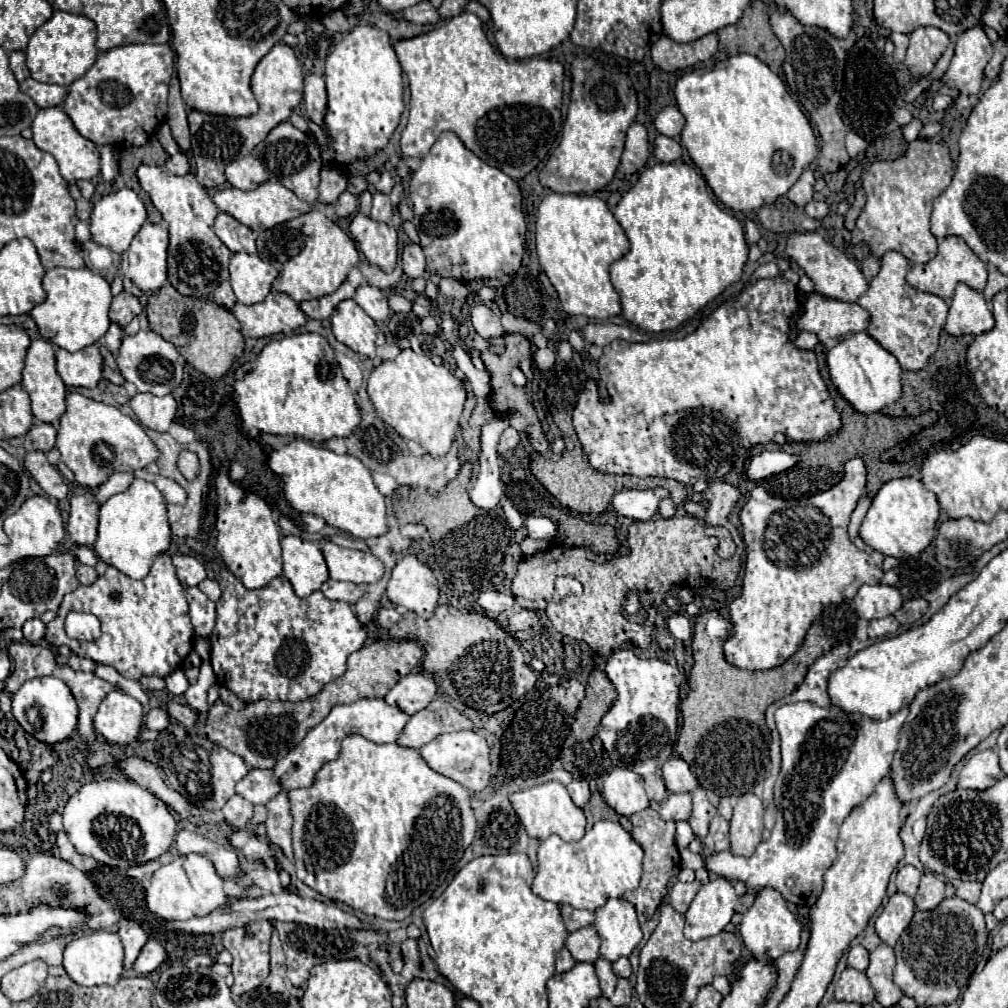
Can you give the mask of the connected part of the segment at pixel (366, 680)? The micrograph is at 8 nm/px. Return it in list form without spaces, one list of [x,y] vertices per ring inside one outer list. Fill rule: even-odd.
[[[375,641],[359,651],[351,653],[347,659],[347,671],[343,677],[327,683],[315,697],[299,701],[299,703],[283,703],[283,701],[255,701],[249,703],[241,711],[233,711],[223,701],[217,701],[203,717],[201,735],[213,741],[219,747],[229,749],[231,753],[243,757],[247,767],[251,769],[273,769],[279,759],[283,759],[301,739],[321,723],[333,705],[339,703],[355,703],[363,697],[379,697],[383,699],[387,691],[395,687],[399,677],[413,673],[423,657],[423,649],[417,641]]]

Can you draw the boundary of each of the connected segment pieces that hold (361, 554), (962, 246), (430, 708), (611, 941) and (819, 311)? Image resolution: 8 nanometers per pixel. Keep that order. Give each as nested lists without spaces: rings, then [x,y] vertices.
[[[383,535],[367,541],[369,549],[366,552],[357,549],[343,549],[343,547],[335,545],[333,541],[325,541],[321,551],[323,551],[323,557],[327,561],[331,579],[351,581],[351,583],[379,581],[381,575],[386,575],[385,569],[383,569],[385,563],[376,556],[383,553],[381,537]]]
[[[945,237],[939,241],[939,251],[929,263],[909,265],[907,283],[917,291],[933,293],[943,299],[951,299],[957,283],[965,283],[975,291],[983,291],[987,285],[987,265],[967,247],[967,243],[961,237]]]
[[[433,701],[419,713],[411,715],[397,743],[401,747],[419,749],[421,745],[433,741],[441,733],[461,731],[461,729],[473,729],[473,723],[463,713],[459,713],[451,703]]]
[[[609,899],[603,907],[595,911],[595,929],[601,937],[601,957],[609,961],[617,961],[619,957],[627,957],[643,939],[635,907],[625,899]]]
[[[809,293],[803,313],[795,319],[799,331],[811,331],[819,337],[823,347],[835,347],[843,335],[865,331],[869,313],[857,303],[843,303],[827,299],[819,293]]]

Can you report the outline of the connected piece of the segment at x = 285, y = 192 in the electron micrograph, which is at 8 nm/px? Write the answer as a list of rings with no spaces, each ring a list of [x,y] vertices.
[[[261,183],[257,189],[253,191],[241,191],[241,189],[235,189],[235,187],[227,187],[227,189],[221,189],[213,195],[213,203],[217,205],[219,211],[225,211],[229,215],[233,215],[239,223],[247,225],[249,229],[261,233],[261,231],[267,231],[271,229],[273,225],[279,225],[279,223],[285,223],[285,221],[291,221],[303,213],[309,213],[313,207],[307,203],[307,201],[301,201],[297,199],[297,195],[289,189],[285,189],[283,185],[279,183]]]

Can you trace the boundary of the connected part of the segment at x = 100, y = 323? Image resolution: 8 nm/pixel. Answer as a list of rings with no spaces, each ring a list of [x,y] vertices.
[[[55,267],[45,273],[43,289],[47,293],[45,301],[31,311],[31,317],[35,319],[43,339],[49,339],[57,347],[79,351],[87,345],[97,343],[107,333],[111,325],[107,311],[113,295],[111,295],[111,287],[101,275],[93,273],[87,267],[83,269]]]

